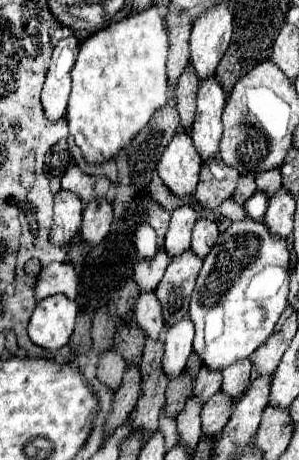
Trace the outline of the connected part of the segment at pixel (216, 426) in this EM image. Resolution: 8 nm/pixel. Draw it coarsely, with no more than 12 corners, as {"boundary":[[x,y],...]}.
{"boundary":[[213,394],[201,412],[205,436],[221,434],[233,398]]}

